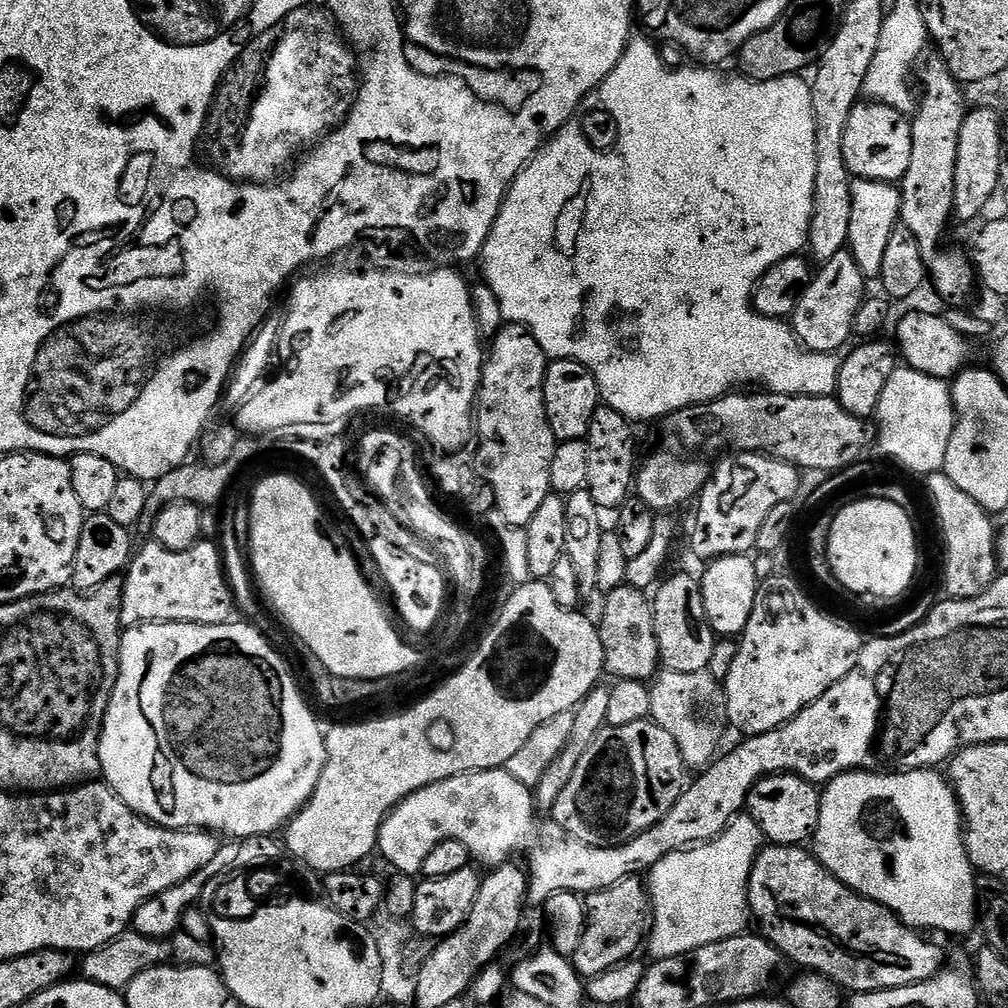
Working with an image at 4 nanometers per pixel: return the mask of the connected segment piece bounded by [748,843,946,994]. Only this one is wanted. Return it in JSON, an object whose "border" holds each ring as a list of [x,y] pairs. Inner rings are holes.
{"border":[[[769,843],[767,846],[761,847],[760,852],[756,856],[756,861],[752,867],[750,874],[750,882],[748,883],[748,911],[751,919],[760,923],[759,931],[771,944],[776,947],[781,957],[785,961],[793,960],[796,964],[801,964],[801,969],[807,970],[809,973],[817,976],[825,976],[826,979],[832,981],[837,988],[847,990],[849,993],[859,994],[862,992],[881,992],[882,990],[890,990],[891,988],[901,988],[902,986],[910,986],[911,984],[921,984],[923,980],[929,980],[932,976],[937,976],[946,964],[946,952],[943,952],[936,944],[931,944],[928,940],[923,940],[921,933],[913,928],[910,924],[903,924],[895,914],[886,906],[882,906],[878,901],[871,900],[865,896],[859,896],[853,888],[849,888],[847,884],[843,884],[836,876],[831,876],[828,871],[820,865],[819,860],[807,847],[782,846],[781,844]]]}

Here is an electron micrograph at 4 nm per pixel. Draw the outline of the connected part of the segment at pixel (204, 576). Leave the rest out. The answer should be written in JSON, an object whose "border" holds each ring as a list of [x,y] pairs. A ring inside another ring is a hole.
{"border":[[[208,538],[190,550],[166,550],[147,542],[135,549],[123,577],[124,593],[120,622],[125,629],[141,622],[153,624],[226,624],[233,619],[234,597],[225,571],[222,552]]]}

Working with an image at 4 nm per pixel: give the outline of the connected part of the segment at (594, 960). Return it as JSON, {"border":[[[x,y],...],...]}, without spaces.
{"border":[[[639,875],[622,878],[614,886],[593,892],[586,900],[587,920],[578,950],[570,957],[576,973],[582,978],[606,974],[641,951],[650,932],[650,897],[645,881]]]}

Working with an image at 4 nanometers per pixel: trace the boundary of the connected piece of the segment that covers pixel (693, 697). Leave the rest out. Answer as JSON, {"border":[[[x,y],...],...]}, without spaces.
{"border":[[[661,669],[651,683],[650,718],[678,744],[687,769],[702,770],[715,760],[719,753],[718,746],[722,738],[721,728],[714,722],[704,718],[696,721],[696,705],[700,702],[700,688],[703,688],[706,700],[712,704],[720,698],[720,684],[708,672],[682,674],[681,671]]]}

